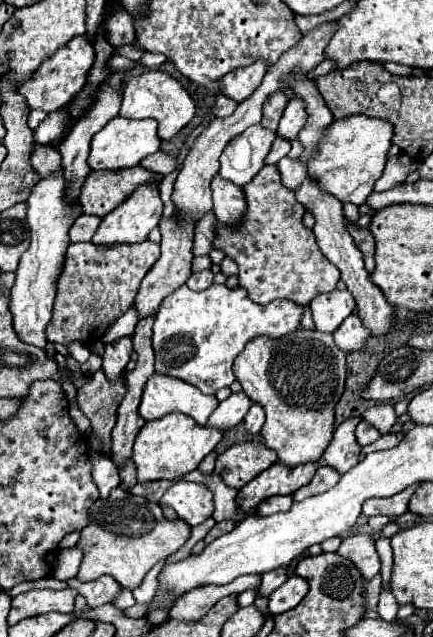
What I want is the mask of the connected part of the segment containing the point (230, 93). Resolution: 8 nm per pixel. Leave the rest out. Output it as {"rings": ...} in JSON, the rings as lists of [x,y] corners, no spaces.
{"rings":[[[265,61],[227,73],[221,79],[221,93],[233,99],[235,103],[241,103],[247,97],[251,97],[251,93],[259,87],[259,83],[263,81],[263,75],[265,75]]]}

